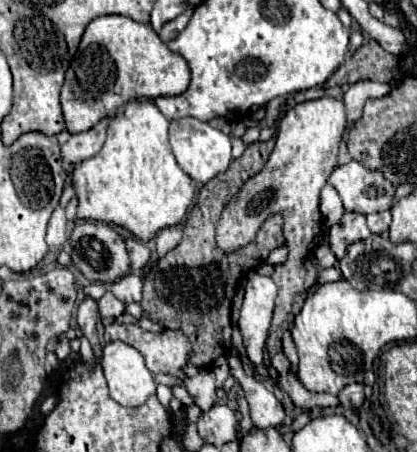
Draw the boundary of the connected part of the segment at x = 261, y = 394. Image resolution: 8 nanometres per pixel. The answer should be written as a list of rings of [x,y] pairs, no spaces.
[[[235,353],[227,355],[227,365],[231,375],[241,381],[245,399],[249,403],[249,413],[251,413],[251,421],[253,421],[253,429],[269,429],[269,427],[281,427],[283,419],[285,419],[285,411],[283,405],[275,399],[275,395],[265,389],[265,385],[261,385],[259,381],[255,381],[253,377],[245,375],[239,357],[235,357]]]

